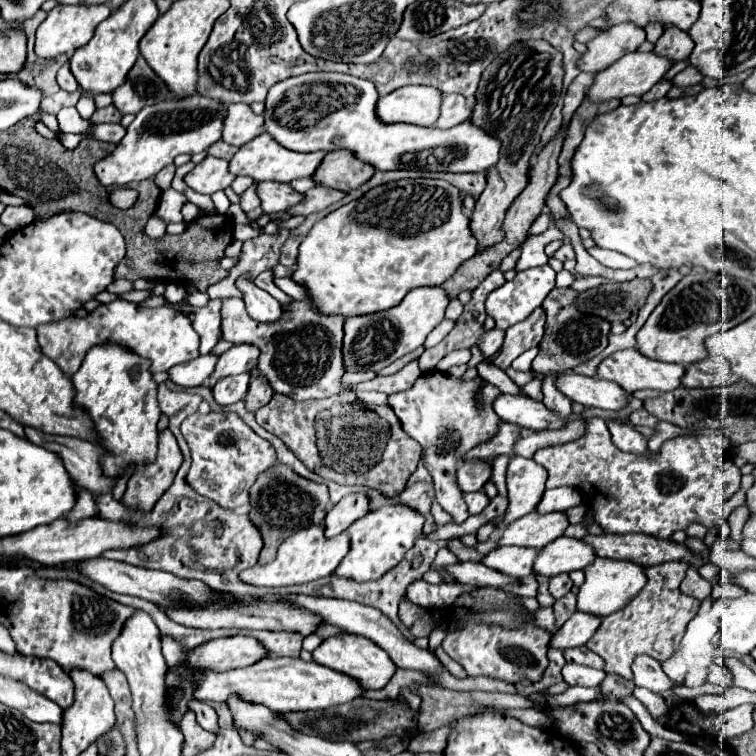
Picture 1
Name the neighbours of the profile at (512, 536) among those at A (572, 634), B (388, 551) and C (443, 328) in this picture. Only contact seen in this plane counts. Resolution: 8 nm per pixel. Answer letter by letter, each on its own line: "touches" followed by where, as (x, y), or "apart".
A: apart
B: apart
C: apart

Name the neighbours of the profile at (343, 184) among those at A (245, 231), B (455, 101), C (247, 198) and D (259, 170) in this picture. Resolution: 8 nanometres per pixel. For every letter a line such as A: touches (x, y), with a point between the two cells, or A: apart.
A: apart
B: apart
C: apart
D: touches (319, 164)

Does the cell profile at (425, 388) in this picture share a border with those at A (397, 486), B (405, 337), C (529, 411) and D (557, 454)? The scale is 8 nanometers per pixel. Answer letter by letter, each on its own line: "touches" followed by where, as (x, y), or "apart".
A: touches (405, 430)
B: apart
C: touches (493, 408)
D: apart

